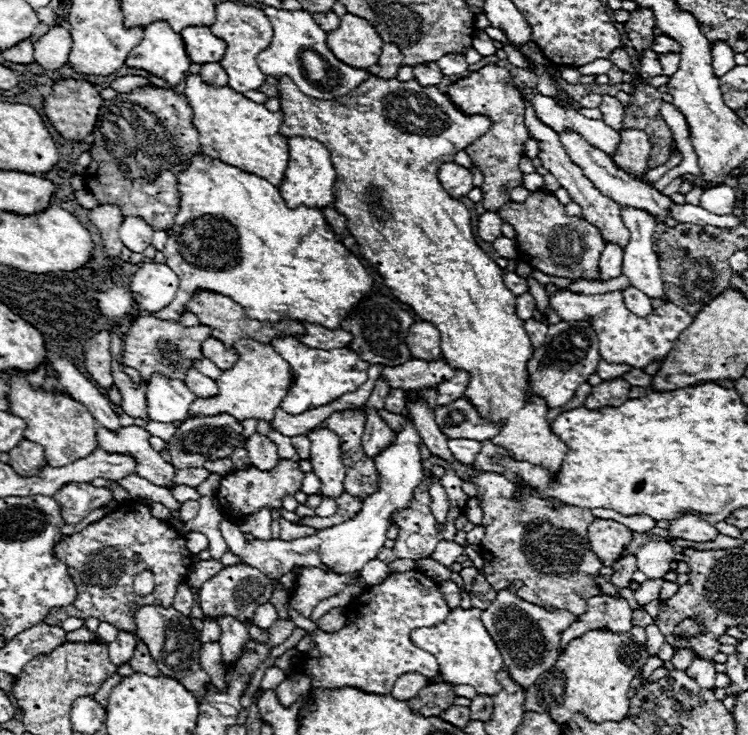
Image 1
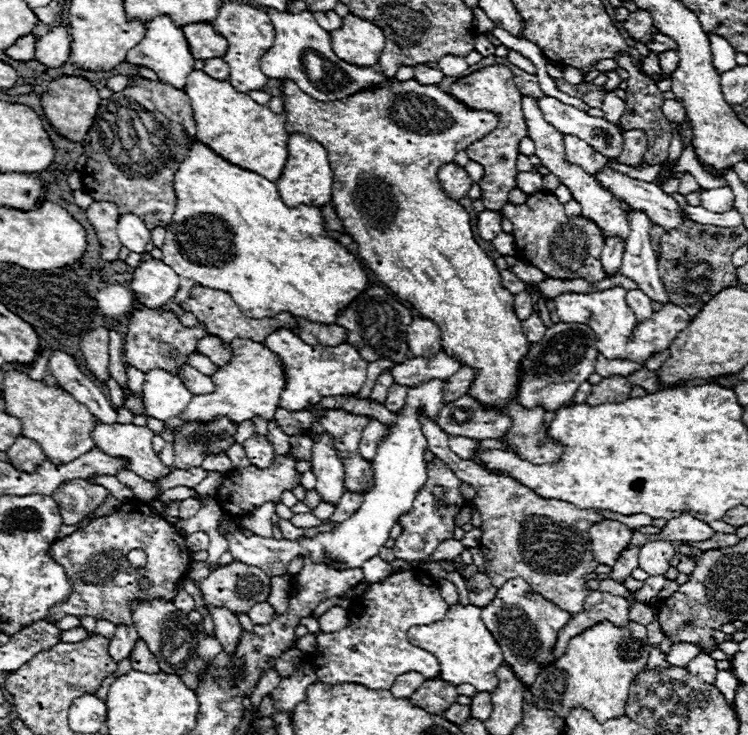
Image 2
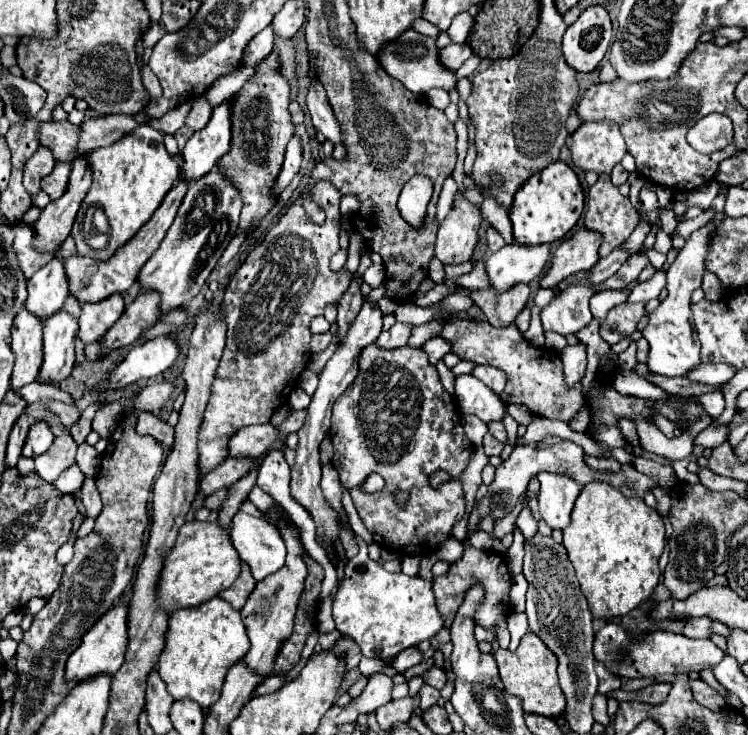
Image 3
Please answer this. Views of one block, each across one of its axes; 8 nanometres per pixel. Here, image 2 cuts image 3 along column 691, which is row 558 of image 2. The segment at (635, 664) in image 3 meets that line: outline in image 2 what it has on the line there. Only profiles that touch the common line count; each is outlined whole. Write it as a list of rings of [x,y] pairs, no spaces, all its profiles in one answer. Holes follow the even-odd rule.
[[[666,540],[648,542],[638,552],[638,568],[642,568],[648,576],[664,574],[670,568],[670,560],[674,554],[674,546]]]

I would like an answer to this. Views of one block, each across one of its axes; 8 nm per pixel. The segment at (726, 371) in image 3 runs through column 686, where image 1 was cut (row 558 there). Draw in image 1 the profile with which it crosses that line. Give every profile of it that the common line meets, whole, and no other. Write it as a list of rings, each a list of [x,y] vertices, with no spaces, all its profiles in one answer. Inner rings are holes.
[[[374,558],[372,562],[366,562],[366,564],[362,566],[360,574],[362,574],[362,582],[364,582],[364,584],[374,586],[374,584],[382,582],[384,578],[388,578],[388,576],[392,574],[392,570],[390,570],[390,566],[388,566],[388,564],[384,564],[382,560]]]

